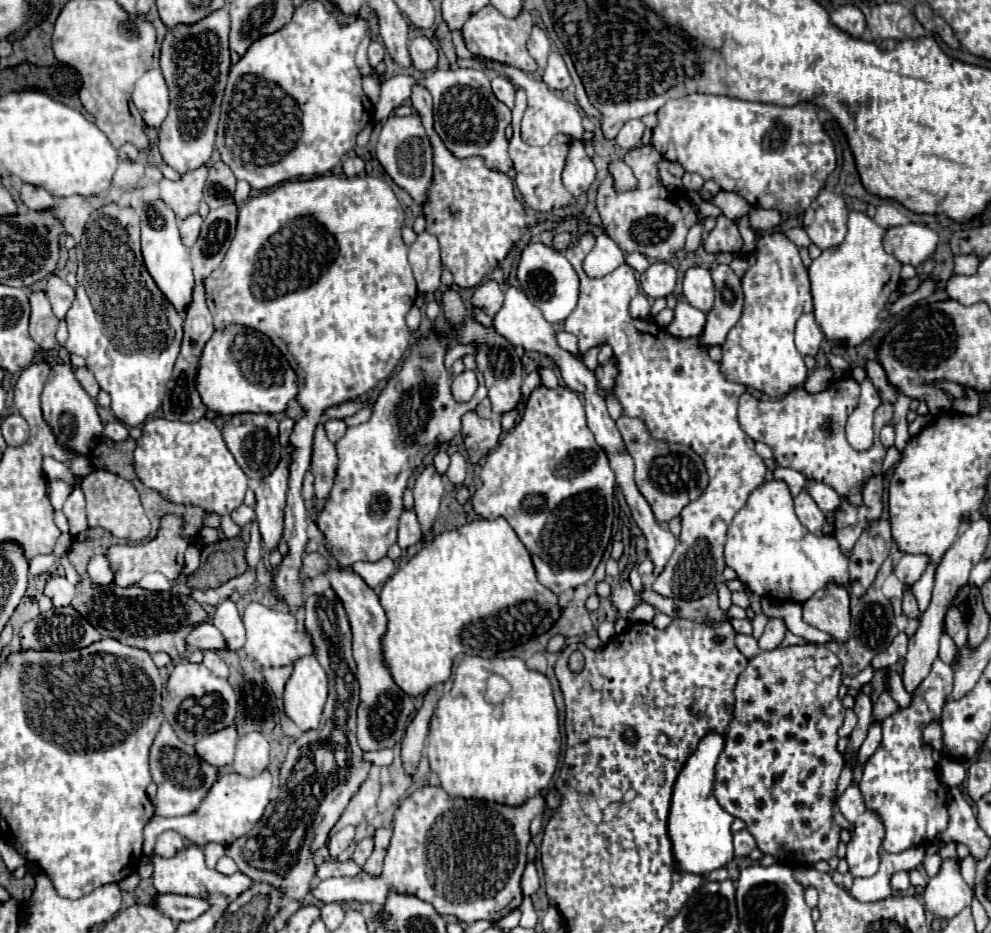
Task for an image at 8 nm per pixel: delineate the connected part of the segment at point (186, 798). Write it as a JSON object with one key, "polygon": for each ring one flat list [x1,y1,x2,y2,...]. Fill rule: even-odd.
{"polygon":[[162,722,150,748,150,772,158,784,158,796,154,800,158,816,186,816,196,812,218,778,218,768,204,762,192,746,182,744,168,722]]}

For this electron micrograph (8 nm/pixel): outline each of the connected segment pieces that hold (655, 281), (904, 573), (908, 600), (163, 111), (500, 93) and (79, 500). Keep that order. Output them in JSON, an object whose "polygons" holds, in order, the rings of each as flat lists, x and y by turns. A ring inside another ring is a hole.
{"polygons":[[[666,262,650,264,650,268,640,276,640,284,646,296,650,298,662,298,672,294,676,288,676,270]],[[904,554,902,560,894,566,894,574,904,584,914,584,920,580,922,572,930,564,930,556,926,554]],[[906,588,904,590,904,602,902,602,902,608,904,608,904,614,908,618,920,618,920,610,918,610,918,604,916,604,916,598,912,596,912,592]],[[160,68,148,70,134,86,132,102,140,110,146,126,160,128,170,108,170,94]],[[496,76,496,78,492,80,492,92,494,92,496,98,498,98,500,102,504,102,508,108,514,108,516,88,514,88,514,84,512,84,508,78]],[[80,480,74,486,74,492,70,494,70,498,64,504,64,514,68,518,68,526,70,526,70,534,76,536,80,532,84,532,88,528,86,522,86,502,84,502,84,494,80,490]]]}

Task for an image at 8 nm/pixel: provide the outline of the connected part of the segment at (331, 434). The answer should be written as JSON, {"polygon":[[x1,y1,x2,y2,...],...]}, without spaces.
{"polygon":[[326,420,324,430,326,430,326,436,328,436,330,442,338,442,344,436,346,424,342,420]]}

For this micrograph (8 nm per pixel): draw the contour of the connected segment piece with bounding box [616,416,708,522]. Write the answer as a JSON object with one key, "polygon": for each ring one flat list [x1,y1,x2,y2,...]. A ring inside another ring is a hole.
{"polygon":[[620,416,616,420,616,424,618,424,618,430,620,430,626,446,628,446,628,452,632,454,632,458,636,462,636,486,638,486,638,490,644,494,644,498,652,506,652,512,654,512,658,522,672,520,674,516,680,514,680,510,688,502,696,500,702,494,704,486,708,484,704,460,690,446,654,440,648,434,648,428,644,426,644,422,640,422,638,418]]}

